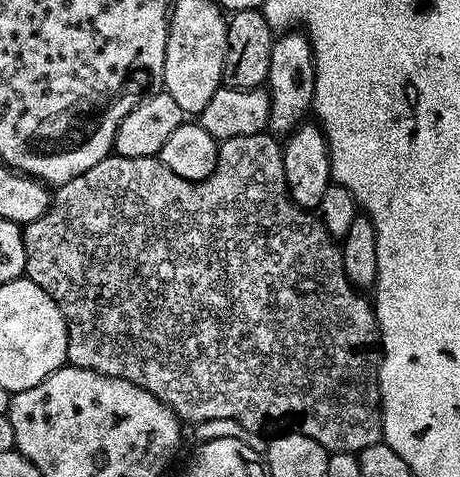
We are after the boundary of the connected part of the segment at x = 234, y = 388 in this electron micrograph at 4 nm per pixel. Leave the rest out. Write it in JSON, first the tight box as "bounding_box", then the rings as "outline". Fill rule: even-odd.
{"bounding_box":[22,131,383,455],"outline":[[[264,131],[257,135],[237,135],[237,139],[222,142],[219,147],[217,167],[213,171],[213,175],[209,175],[203,181],[186,181],[173,175],[173,171],[169,171],[169,167],[165,167],[165,163],[161,163],[158,156],[120,157],[112,155],[106,157],[101,159],[101,163],[97,163],[97,167],[89,167],[89,171],[69,179],[69,183],[58,186],[54,190],[53,200],[50,202],[50,208],[45,211],[45,215],[41,215],[41,219],[30,221],[28,225],[22,226],[22,230],[25,249],[25,276],[27,280],[37,283],[37,287],[41,287],[41,291],[48,293],[57,303],[57,307],[67,324],[67,361],[70,364],[89,371],[97,371],[101,375],[120,377],[129,383],[140,385],[161,403],[165,403],[183,423],[187,423],[187,421],[198,423],[217,419],[235,420],[245,428],[256,431],[266,431],[265,429],[269,428],[270,425],[283,425],[279,427],[290,427],[294,432],[309,435],[309,439],[317,439],[317,443],[321,443],[321,447],[325,447],[331,453],[354,453],[357,455],[365,447],[378,445],[383,441],[383,410],[379,404],[379,367],[381,361],[377,356],[377,350],[380,348],[379,324],[375,318],[375,306],[368,298],[367,301],[363,298],[366,296],[356,289],[345,275],[343,254],[336,238],[327,234],[323,222],[314,212],[300,209],[291,200],[285,183],[283,151],[280,142],[270,132]]]}

